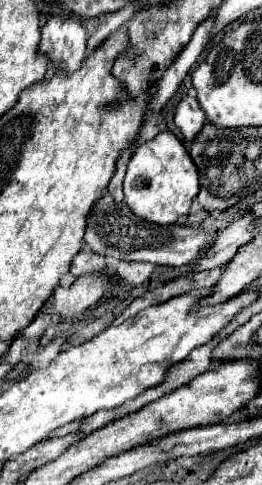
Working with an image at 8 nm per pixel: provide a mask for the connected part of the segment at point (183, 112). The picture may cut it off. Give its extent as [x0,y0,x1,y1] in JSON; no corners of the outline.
[175,95,207,141]

